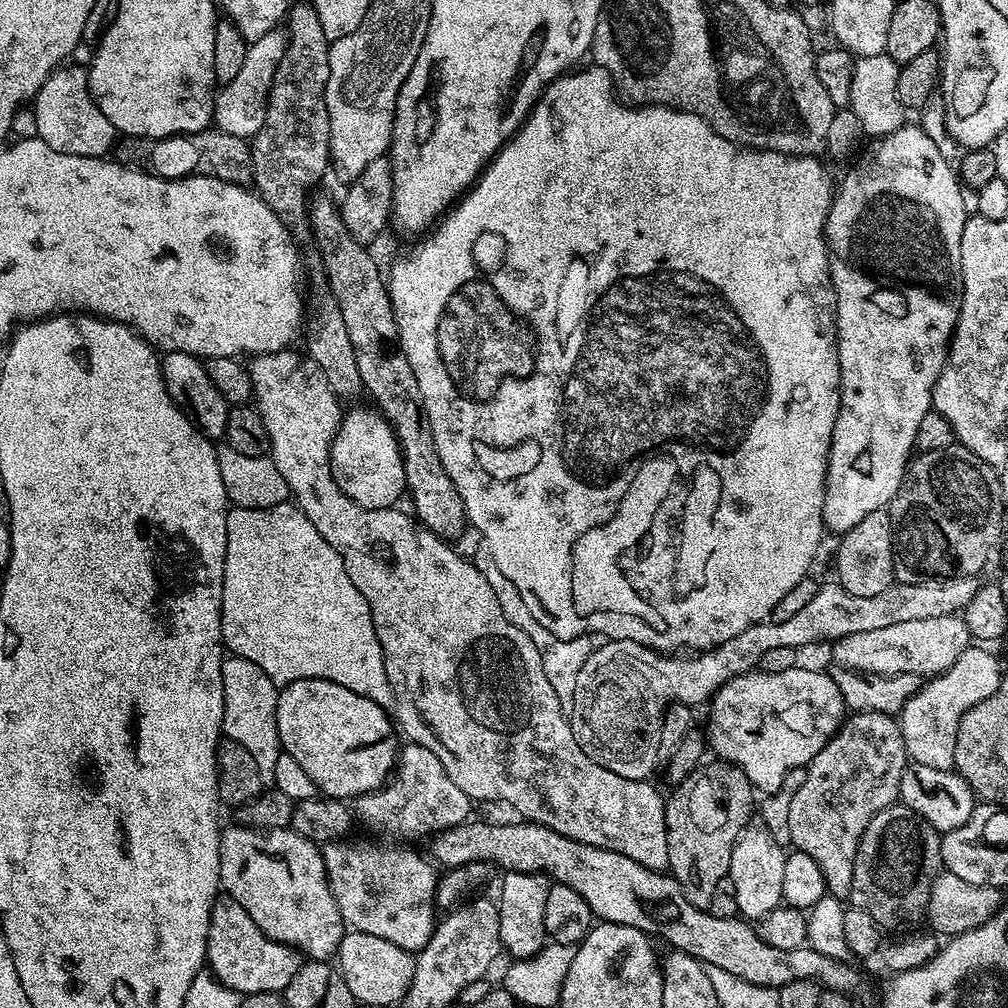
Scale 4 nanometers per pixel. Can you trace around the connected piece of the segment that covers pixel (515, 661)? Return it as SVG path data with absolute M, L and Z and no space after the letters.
M285 350L283 352L267 352L261 356L252 356L251 363L247 365L248 373L252 379L252 393L254 395L254 407L260 413L262 422L266 426L268 435L268 446L270 458L274 466L278 466L278 474L286 478L286 486L291 499L296 507L303 510L306 518L314 522L314 530L338 550L342 562L346 566L346 574L350 574L350 582L358 586L362 598L370 606L370 614L374 622L374 630L378 634L378 642L382 646L382 654L386 662L386 678L390 678L390 690L394 690L396 707L394 709L394 720L399 731L408 735L407 739L418 746L426 746L442 766L446 766L446 774L450 774L450 782L462 790L468 799L473 802L479 800L501 800L504 804L509 804L517 812L521 821L530 824L541 824L566 838L574 838L574 842L586 842L586 846L598 846L602 850L610 850L622 854L626 858L634 858L642 866L646 866L655 872L664 872L668 867L668 847L666 846L666 814L664 813L665 797L660 796L660 792L651 783L651 779L631 780L622 778L622 774L614 774L614 770L606 770L606 766L598 766L594 758L590 758L578 746L574 738L574 730L570 723L566 710L560 705L558 694L554 694L554 686L546 678L546 670L542 670L542 658L530 642L530 638L518 626L514 626L502 614L502 606L498 606L498 597L494 595L494 590L490 590L490 582L482 578L480 571L476 569L475 563L464 556L459 556L452 549L453 545L449 541L440 539L420 523L415 515L399 512L399 507L390 508L367 508L358 506L354 498L350 498L338 486L338 482L332 473L332 443L336 437L336 431L340 428L342 419L342 400L336 396L327 382L326 374L319 369L318 365L307 355L299 356L296 350Z

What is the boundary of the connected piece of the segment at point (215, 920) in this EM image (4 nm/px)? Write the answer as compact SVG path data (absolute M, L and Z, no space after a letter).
M218 898L214 902L208 927L206 964L218 982L241 994L283 993L284 988L290 986L294 974L298 974L301 963L301 953L262 934L262 930L254 926L254 918L250 918L250 914L246 914L246 910L238 906L238 902L227 898Z

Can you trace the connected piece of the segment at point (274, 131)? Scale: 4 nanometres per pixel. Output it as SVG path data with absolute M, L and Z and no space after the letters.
M300 2L293 3L287 17L286 17L286 35L288 37L288 45L284 51L282 62L278 66L278 70L274 74L274 82L270 88L268 95L268 105L266 106L266 122L262 126L262 130L258 130L258 134L251 141L250 147L252 150L252 170L254 173L254 188L270 208L274 210L274 214L278 214L278 218L284 225L286 225L293 233L299 232L307 233L310 228L310 221L308 218L308 209L310 207L310 195L308 191L311 190L315 184L319 185L324 179L324 173L330 168L330 118L326 114L326 82L330 78L330 62L328 61L328 49L330 41L326 38L325 31L322 30L322 22L318 22L318 14L312 8L311 3Z

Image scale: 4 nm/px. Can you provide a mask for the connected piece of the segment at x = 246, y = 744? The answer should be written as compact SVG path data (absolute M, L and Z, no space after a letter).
M228 656L222 664L222 692L223 692L223 735L248 750L258 765L259 777L266 786L272 784L275 763L283 752L278 738L277 726L277 698L279 687L270 681L270 676L263 673L254 662L242 659L241 656Z

